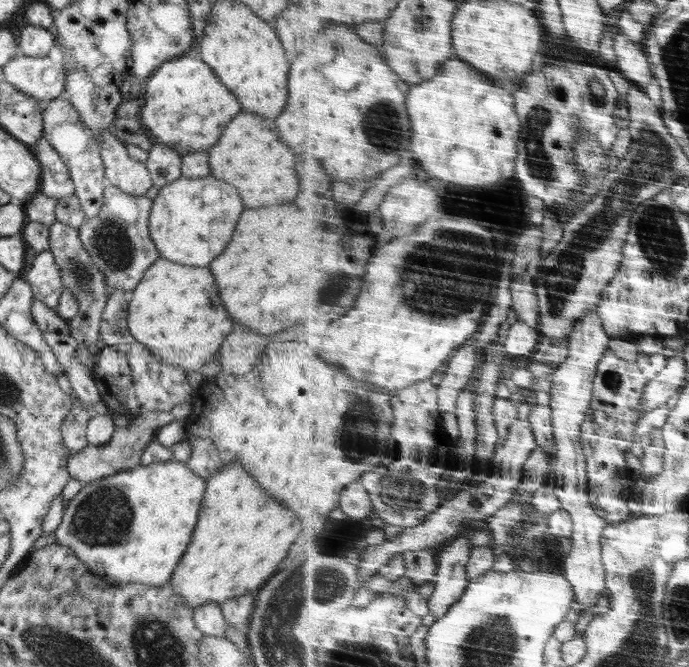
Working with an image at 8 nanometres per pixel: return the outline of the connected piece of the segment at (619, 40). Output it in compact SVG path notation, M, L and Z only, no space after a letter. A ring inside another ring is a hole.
M616 28L614 40L615 52L618 54L616 62L622 64L622 66L617 66L616 70L620 68L625 77L628 76L630 80L638 80L638 82L633 83L642 86L642 88L650 86L656 75L652 64L650 64L650 58L646 54L647 51L642 50L639 43L628 38L626 33L620 32Z

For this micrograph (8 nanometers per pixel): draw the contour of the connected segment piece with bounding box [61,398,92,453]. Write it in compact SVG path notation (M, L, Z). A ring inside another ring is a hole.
M74 398L73 402L74 408L66 415L61 426L64 446L70 450L71 453L78 452L89 445L86 429L87 422L92 417L92 413L79 408L77 399Z

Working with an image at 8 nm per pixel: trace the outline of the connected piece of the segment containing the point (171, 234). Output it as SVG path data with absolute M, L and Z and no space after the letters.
M211 174L204 178L181 176L178 180L161 187L158 196L154 198L149 216L149 233L162 259L183 266L208 266L230 242L242 210L244 206L240 195L229 182L218 180Z

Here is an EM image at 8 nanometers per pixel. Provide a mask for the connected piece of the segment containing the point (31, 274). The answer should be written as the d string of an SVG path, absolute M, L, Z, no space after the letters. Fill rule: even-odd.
M49 250L36 253L24 280L32 288L36 300L56 310L64 286L54 255Z

